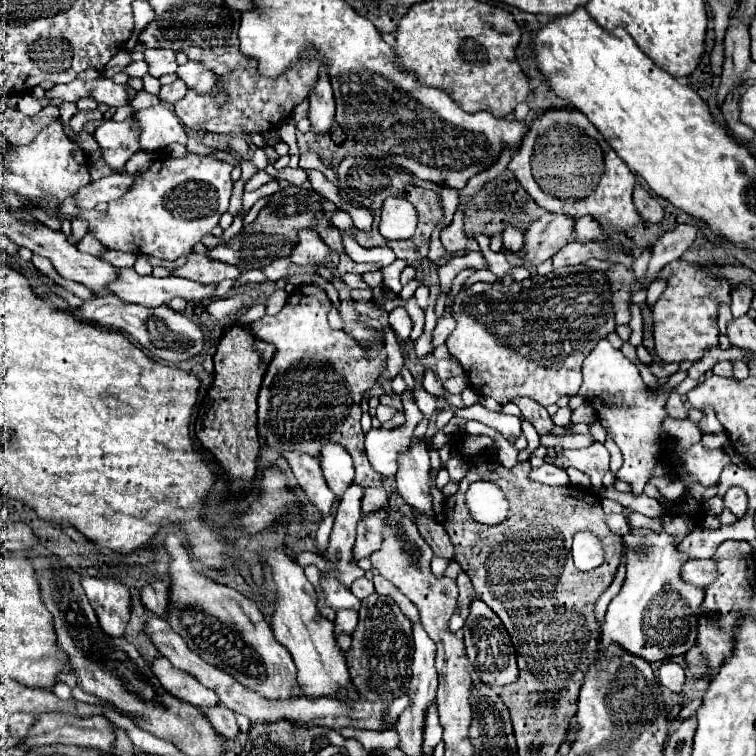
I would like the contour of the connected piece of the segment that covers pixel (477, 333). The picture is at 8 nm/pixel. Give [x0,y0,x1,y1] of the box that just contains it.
[446,266,616,406]

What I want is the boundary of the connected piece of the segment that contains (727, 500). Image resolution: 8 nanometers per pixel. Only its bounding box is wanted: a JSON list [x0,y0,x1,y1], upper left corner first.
[724,488,748,518]

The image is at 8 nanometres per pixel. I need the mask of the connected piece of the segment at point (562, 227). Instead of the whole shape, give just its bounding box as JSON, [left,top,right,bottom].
[524,212,574,268]

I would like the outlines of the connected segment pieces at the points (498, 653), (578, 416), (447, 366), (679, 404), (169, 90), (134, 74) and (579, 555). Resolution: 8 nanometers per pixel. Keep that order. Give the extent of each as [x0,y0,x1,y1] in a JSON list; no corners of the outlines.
[[464,600,518,688],[571,403,596,424],[436,360,464,380],[668,392,688,420],[160,80,188,104],[124,60,148,78],[572,530,604,572]]

